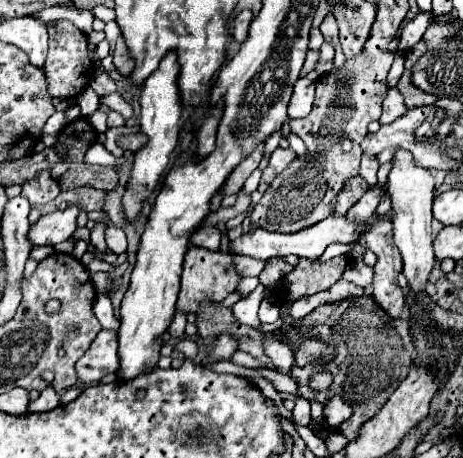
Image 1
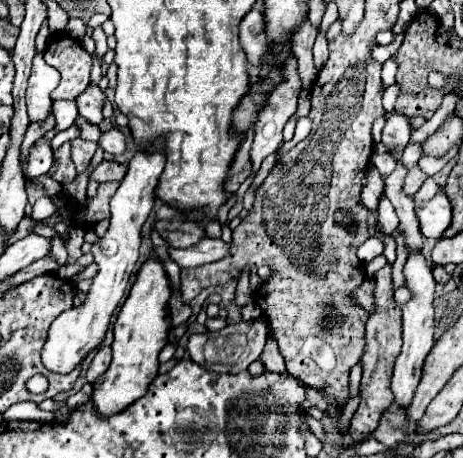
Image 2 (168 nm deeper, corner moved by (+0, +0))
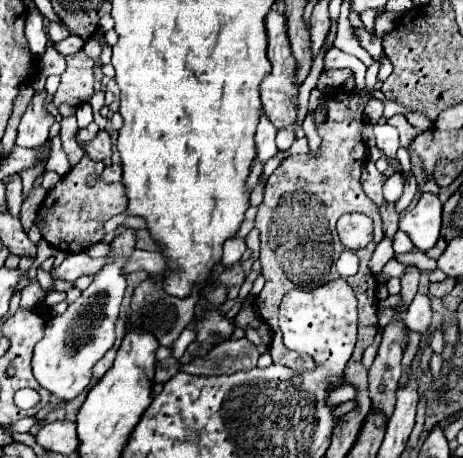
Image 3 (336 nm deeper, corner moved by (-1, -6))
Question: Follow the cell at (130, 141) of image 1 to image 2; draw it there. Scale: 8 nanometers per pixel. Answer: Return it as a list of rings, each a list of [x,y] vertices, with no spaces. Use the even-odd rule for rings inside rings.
[[[109,129],[109,131],[101,133],[101,137],[99,137],[99,147],[101,147],[105,153],[119,155],[119,153],[125,151],[125,135],[123,135],[119,129]]]

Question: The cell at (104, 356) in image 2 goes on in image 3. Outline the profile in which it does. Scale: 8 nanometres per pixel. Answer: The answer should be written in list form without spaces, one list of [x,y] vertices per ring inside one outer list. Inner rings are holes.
[[[112,347],[96,365],[94,365],[94,377],[96,379],[100,379],[110,367],[112,367],[112,363],[114,363],[114,357],[116,357],[116,347]]]

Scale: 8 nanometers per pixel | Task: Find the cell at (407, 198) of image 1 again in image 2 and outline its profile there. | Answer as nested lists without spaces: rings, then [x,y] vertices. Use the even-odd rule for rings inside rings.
[[[411,253],[405,263],[405,283],[413,293],[413,299],[405,303],[403,309],[403,347],[395,361],[393,369],[393,381],[391,391],[395,395],[395,403],[401,409],[407,409],[411,405],[413,393],[417,389],[417,383],[421,379],[421,369],[427,353],[431,351],[435,339],[433,339],[433,293],[435,293],[435,279],[431,273],[429,263],[425,261],[423,253]]]

